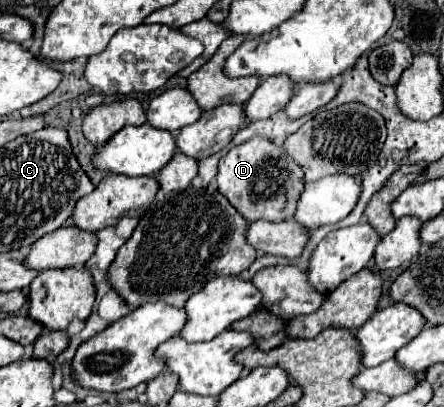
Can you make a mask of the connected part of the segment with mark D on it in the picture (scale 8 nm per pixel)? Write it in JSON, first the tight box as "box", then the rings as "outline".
{"box":[217,136,303,222],"outline":[[[259,136],[231,148],[219,160],[217,186],[219,186],[219,194],[223,194],[247,222],[257,222],[257,220],[281,222],[283,218],[289,220],[295,212],[297,198],[303,190],[301,176],[303,176],[301,168],[293,162],[289,154],[285,154],[283,148]]]}

